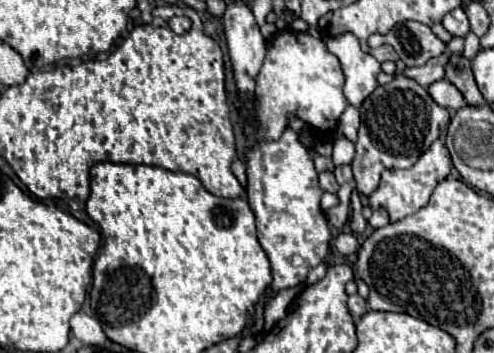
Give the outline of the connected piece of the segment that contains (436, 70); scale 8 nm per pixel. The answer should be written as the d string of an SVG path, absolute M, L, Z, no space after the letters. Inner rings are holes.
M441 54L439 58L431 58L431 62L423 64L423 66L411 66L403 70L403 76L419 82L423 88L429 88L433 82L443 80L445 76L445 64L449 62L449 54Z

